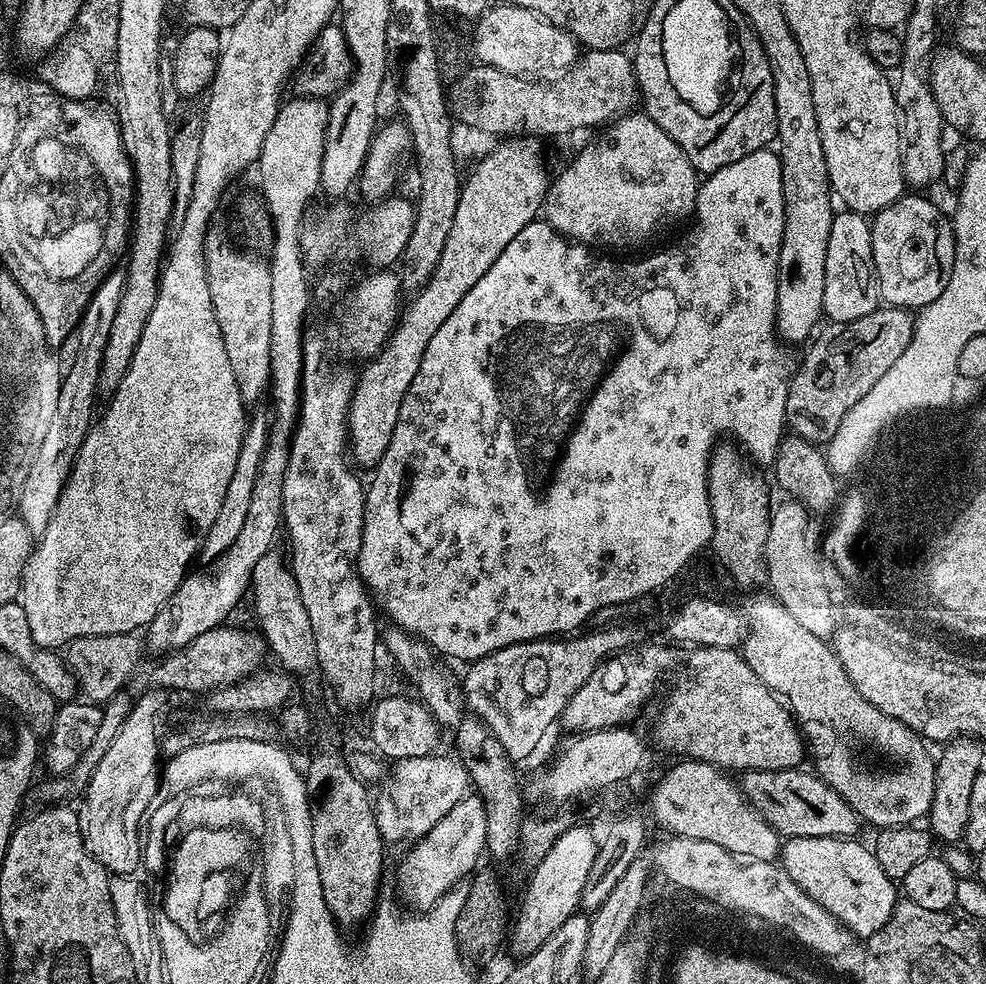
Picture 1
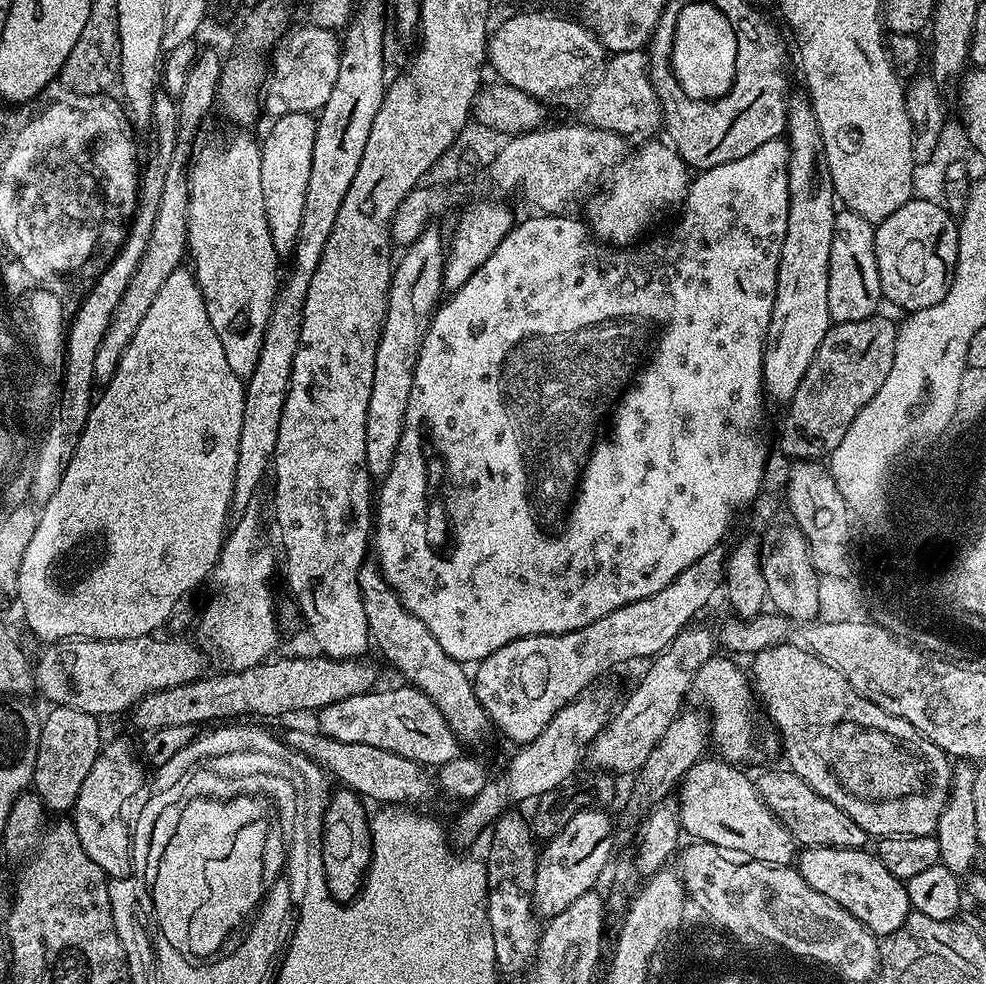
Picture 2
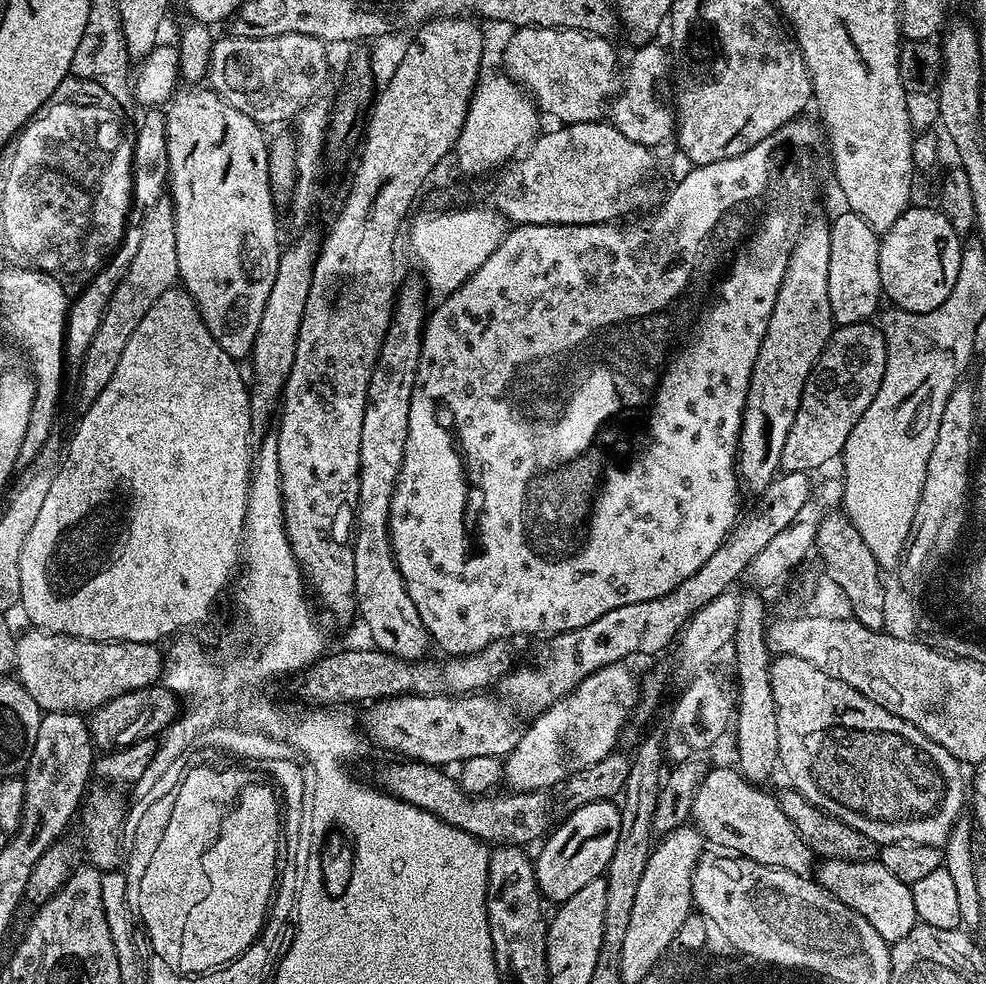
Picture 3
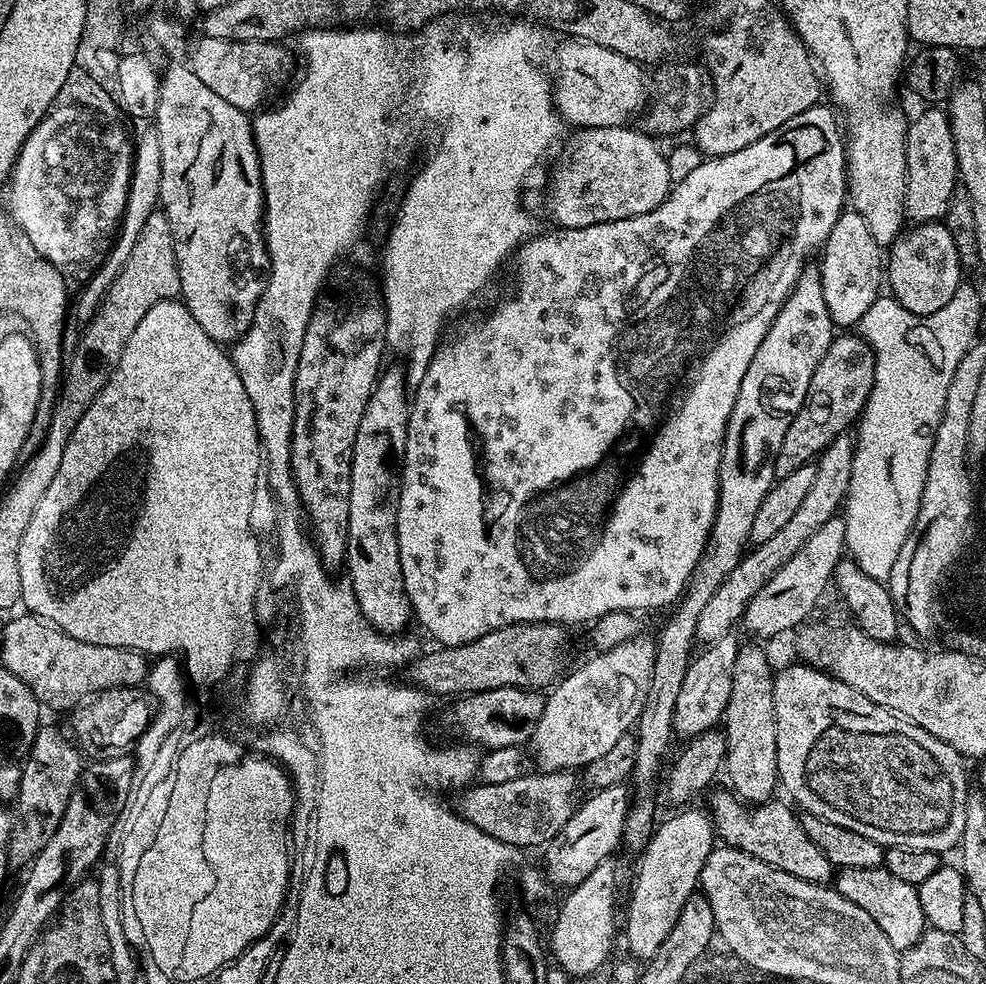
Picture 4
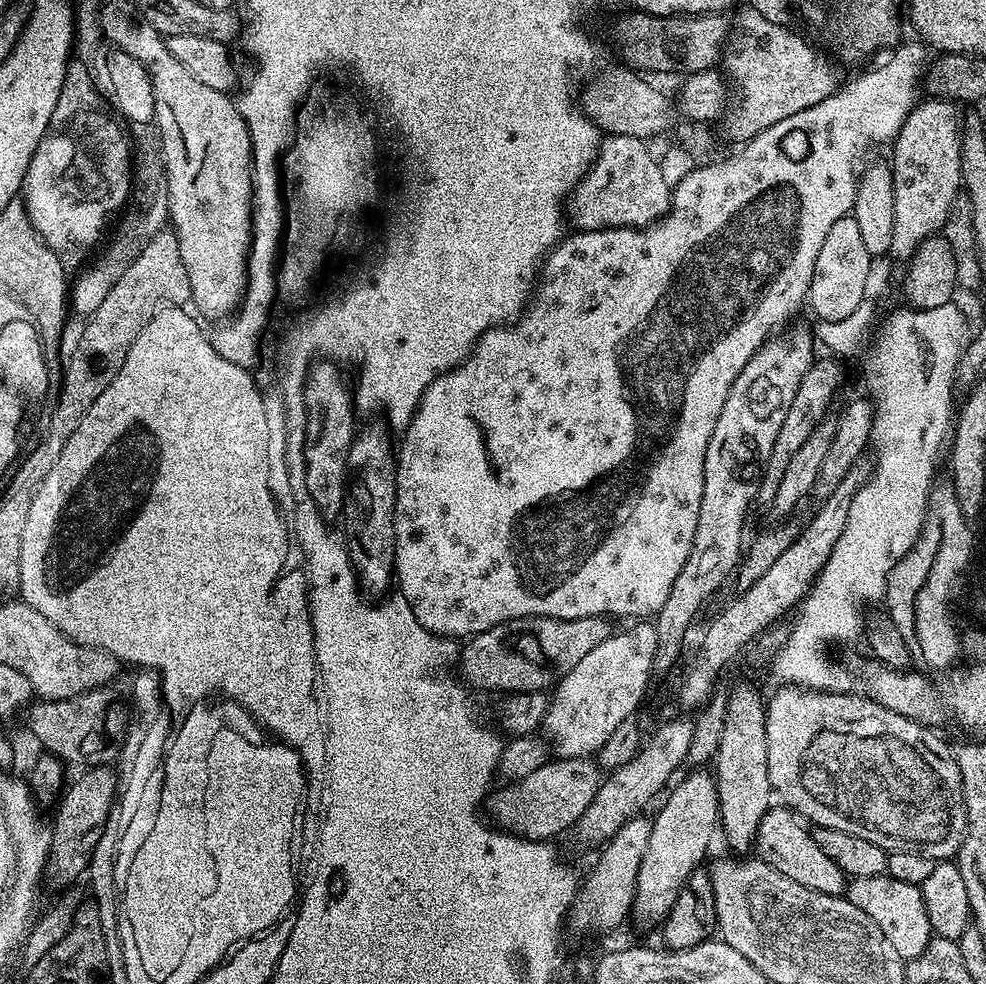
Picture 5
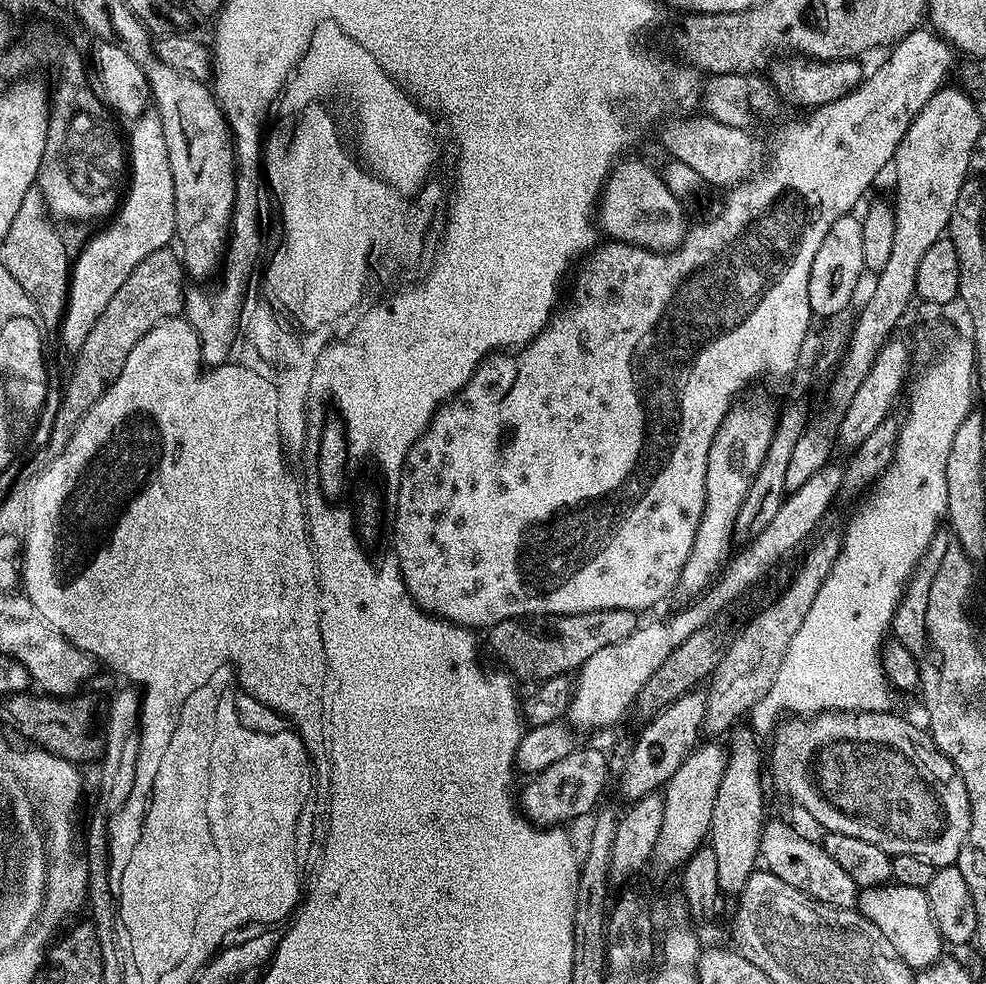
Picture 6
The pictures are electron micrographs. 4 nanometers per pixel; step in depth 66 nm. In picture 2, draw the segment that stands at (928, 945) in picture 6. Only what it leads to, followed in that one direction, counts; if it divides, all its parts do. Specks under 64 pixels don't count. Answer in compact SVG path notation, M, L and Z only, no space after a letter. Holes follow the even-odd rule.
M809 848L798 856L800 876L818 894L838 902L858 922L866 925L878 938L889 936L906 922L910 905L905 881L894 878L880 857L862 848ZM804 852L804 853L803 853ZM800 860L800 864L799 864Z

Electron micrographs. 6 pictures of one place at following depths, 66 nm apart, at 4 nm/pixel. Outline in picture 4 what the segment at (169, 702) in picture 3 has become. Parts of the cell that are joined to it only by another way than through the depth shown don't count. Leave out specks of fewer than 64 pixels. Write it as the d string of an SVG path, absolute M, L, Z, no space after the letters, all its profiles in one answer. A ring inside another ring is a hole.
M143 687L111 688L71 709L70 736L89 761L109 760L117 756L118 750L128 750L135 745L140 735L153 722L153 715L153 696Z

